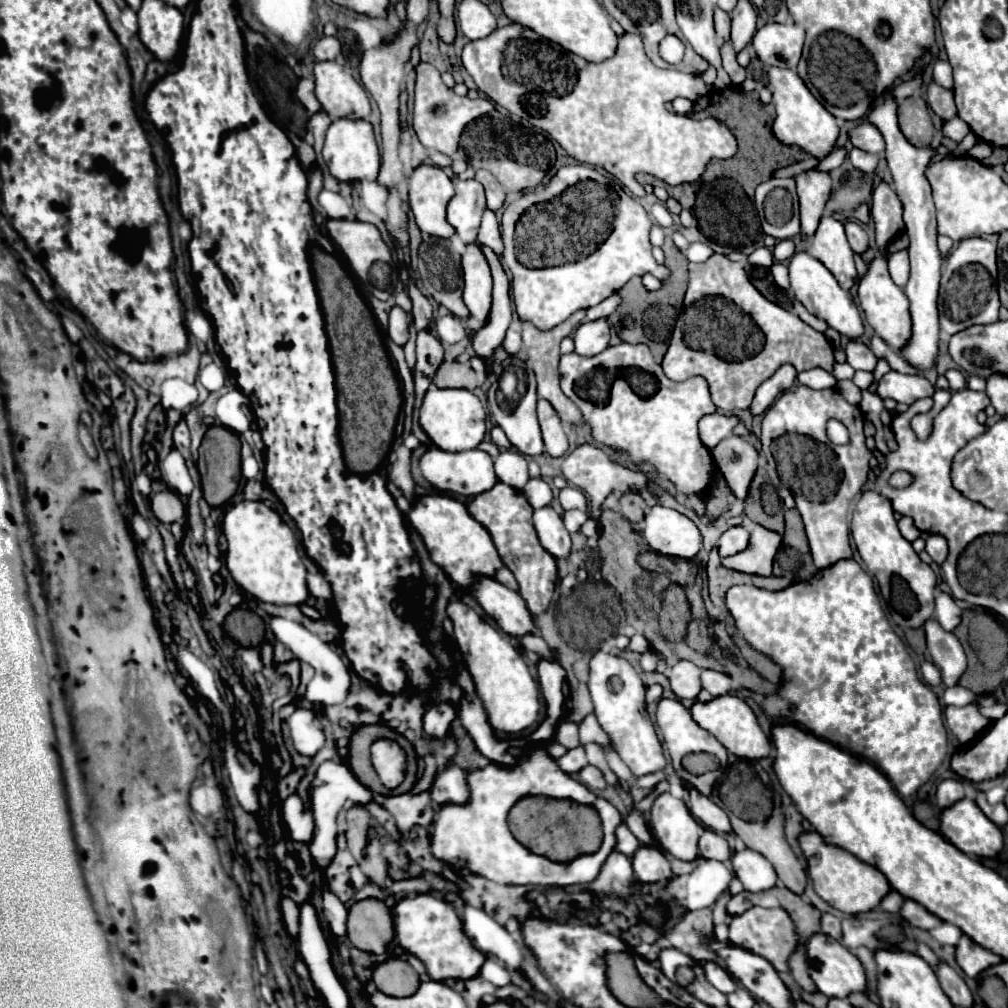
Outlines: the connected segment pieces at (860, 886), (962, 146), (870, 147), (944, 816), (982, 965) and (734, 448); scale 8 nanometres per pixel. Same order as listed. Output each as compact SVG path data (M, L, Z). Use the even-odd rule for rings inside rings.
M815 830L799 834L799 846L807 860L807 874L813 882L815 892L833 908L845 914L861 914L877 908L877 904L891 890L887 878L873 866L857 860L853 854L827 844Z
M970 132L965 138L958 143L958 147L952 152L954 157L961 157L965 155L975 144L976 136L973 132Z
M863 122L857 128L853 128L849 132L849 140L855 148L871 152L871 154L883 154L883 150L885 150L885 142L883 142L881 132L869 122Z
M963 798L941 812L939 832L961 852L993 858L1003 848L1003 832L973 800Z
M961 936L959 944L957 944L957 964L969 978L977 978L983 970L987 970L995 964L1001 964L1001 962L1003 962L1001 956L981 948L969 936Z
M731 434L721 440L711 452L717 468L737 496L737 502L743 502L749 490L749 480L757 470L757 450L741 436Z

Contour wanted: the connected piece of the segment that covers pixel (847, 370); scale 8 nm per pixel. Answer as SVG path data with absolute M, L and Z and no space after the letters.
M835 362L831 374L837 378L837 380L847 380L847 378L853 378L853 368L847 364L847 362Z

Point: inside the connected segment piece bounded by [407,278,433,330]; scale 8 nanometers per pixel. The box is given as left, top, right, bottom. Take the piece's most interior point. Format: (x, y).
(422, 312)

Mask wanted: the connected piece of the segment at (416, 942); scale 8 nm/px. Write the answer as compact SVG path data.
M417 894L397 902L393 908L393 922L400 946L425 964L427 974L433 980L441 982L447 978L453 980L475 978L487 958L465 936L463 924L455 914L453 906L449 902L433 898L431 894Z

